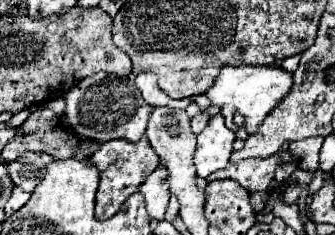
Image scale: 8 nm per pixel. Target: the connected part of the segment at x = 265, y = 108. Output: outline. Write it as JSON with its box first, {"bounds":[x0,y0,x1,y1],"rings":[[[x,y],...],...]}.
{"bounds":[206,64,292,134],"rings":[[[278,64],[272,66],[242,66],[242,68],[232,68],[224,66],[222,72],[218,74],[214,86],[206,92],[206,96],[212,100],[214,106],[222,108],[222,116],[226,118],[228,124],[232,124],[234,114],[242,114],[246,118],[244,128],[254,134],[258,132],[262,120],[282,102],[286,92],[292,88],[292,72],[284,70]]]}

